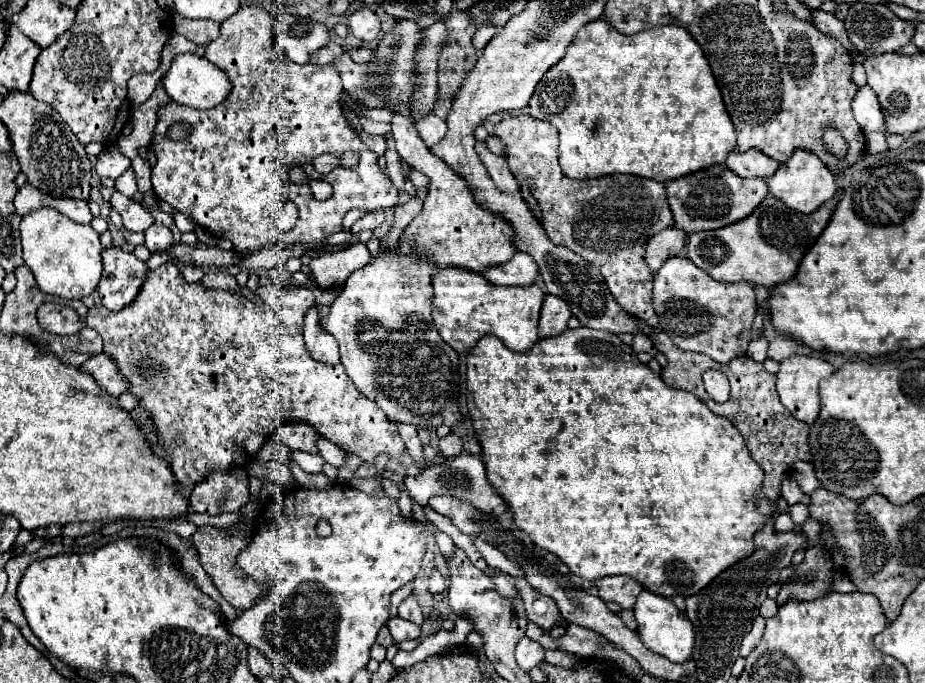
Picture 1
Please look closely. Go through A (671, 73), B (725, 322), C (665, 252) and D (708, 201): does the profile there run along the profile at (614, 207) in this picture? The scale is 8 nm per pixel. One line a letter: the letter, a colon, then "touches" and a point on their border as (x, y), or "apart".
A: touches (589, 178)
B: touches (653, 304)
C: touches (647, 244)
D: touches (669, 204)

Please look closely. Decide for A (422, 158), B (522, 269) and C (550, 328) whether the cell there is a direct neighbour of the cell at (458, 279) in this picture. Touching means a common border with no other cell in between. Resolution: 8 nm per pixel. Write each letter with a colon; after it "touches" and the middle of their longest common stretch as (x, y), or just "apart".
A: touches (460, 267)
B: touches (505, 285)
C: touches (538, 318)

